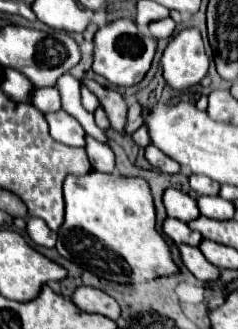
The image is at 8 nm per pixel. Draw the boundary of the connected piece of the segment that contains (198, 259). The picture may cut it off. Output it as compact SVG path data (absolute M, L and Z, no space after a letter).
M179 245L183 263L187 265L187 269L201 281L215 281L219 279L219 269L215 265L211 265L203 253L199 251L199 247L191 247L191 245Z

